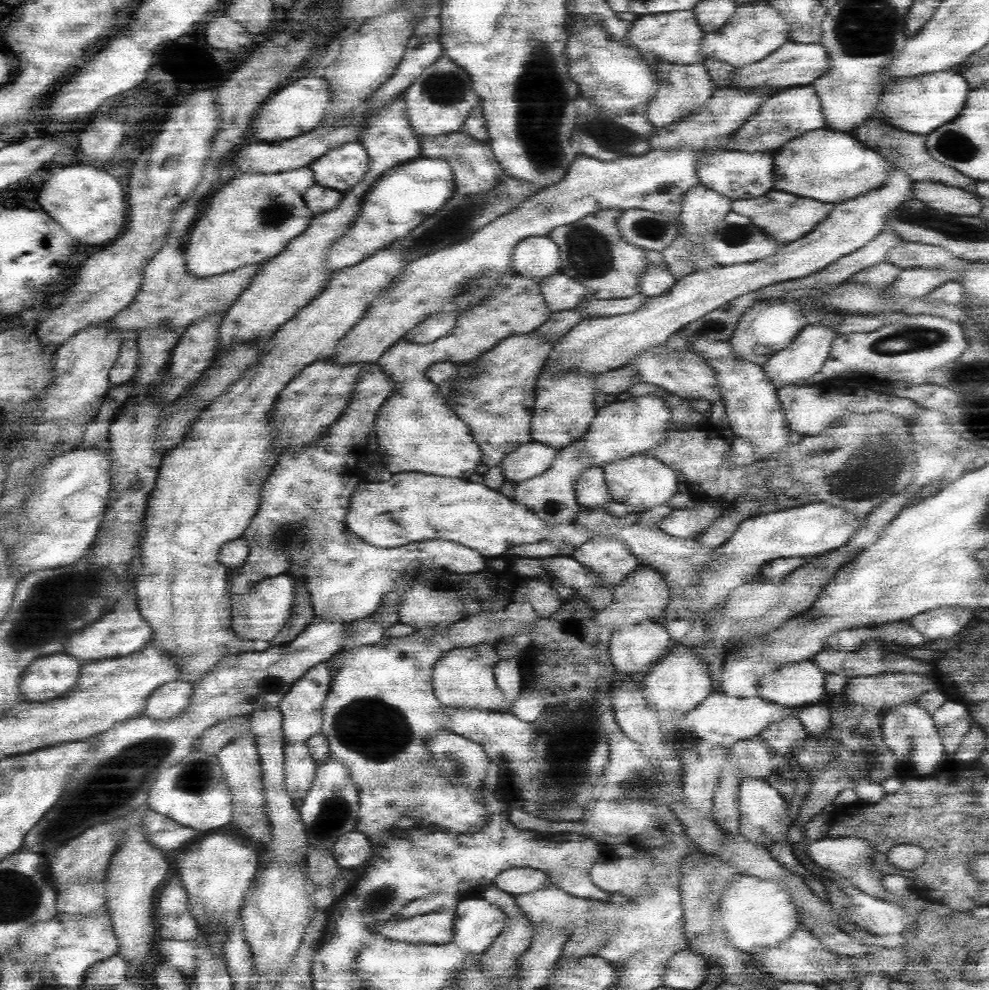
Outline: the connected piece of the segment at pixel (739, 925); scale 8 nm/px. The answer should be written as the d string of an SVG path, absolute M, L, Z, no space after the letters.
M740 876L720 898L720 916L728 940L742 952L764 952L766 948L780 946L798 930L800 910L792 904L792 896L784 880L762 880L758 876Z

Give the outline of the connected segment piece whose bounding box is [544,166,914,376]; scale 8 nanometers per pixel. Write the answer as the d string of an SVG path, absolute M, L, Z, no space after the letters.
M896 166L892 170L888 182L890 184L886 184L884 188L868 192L866 196L858 196L844 204L836 204L834 212L814 232L802 236L802 240L796 240L792 244L778 248L776 254L772 254L764 260L738 264L738 266L698 270L698 272L678 280L676 286L672 286L672 290L668 294L648 298L648 302L632 314L598 316L598 318L582 320L564 338L560 338L558 344L554 344L554 348L546 360L544 372L550 372L552 376L564 374L564 372L590 376L590 374L598 374L598 372L612 372L616 368L624 368L640 354L646 354L654 348L664 346L674 334L678 334L690 322L700 320L704 314L728 304L730 300L734 300L738 296L754 292L758 288L766 288L770 284L806 278L806 276L834 264L838 258L858 252L860 248L864 248L876 236L882 234L886 214L890 210L900 206L904 200L914 198L912 190L910 190L914 180L902 168Z

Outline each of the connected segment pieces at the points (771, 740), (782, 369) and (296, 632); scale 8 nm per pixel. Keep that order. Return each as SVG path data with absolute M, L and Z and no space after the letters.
M786 718L780 724L770 726L768 730L762 730L760 736L762 742L768 748L776 748L778 752L788 754L788 752L798 752L802 742L810 738L810 734L806 734L806 726L798 720L798 718Z
M808 324L798 336L796 340L782 352L774 354L774 358L770 358L770 362L764 368L764 374L766 378L776 386L776 388L784 388L786 384L790 386L792 382L796 380L804 380L816 372L822 370L824 362L828 360L830 352L832 352L832 344L834 340L838 340L840 334L836 334L832 328L826 328L826 326L820 326L820 324Z
M302 566L302 572L296 570L290 570L288 572L290 580L294 582L294 608L292 608L292 614L286 622L286 626L278 632L278 636L274 640L270 640L272 646L280 646L280 644L288 644L292 640L296 640L296 636L300 636L306 626L310 626L314 622L314 606L312 606L312 594L310 594L310 588L306 584L306 578L304 578L304 566Z

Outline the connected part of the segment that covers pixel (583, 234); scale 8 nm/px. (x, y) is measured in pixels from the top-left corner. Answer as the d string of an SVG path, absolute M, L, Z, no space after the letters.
M602 210L574 224L558 226L554 232L550 232L550 238L560 250L560 274L566 274L574 282L588 288L586 302L640 294L640 282L650 268L650 260L646 258L646 250L624 246L624 240L616 228L616 218L620 214L622 212L618 210Z

